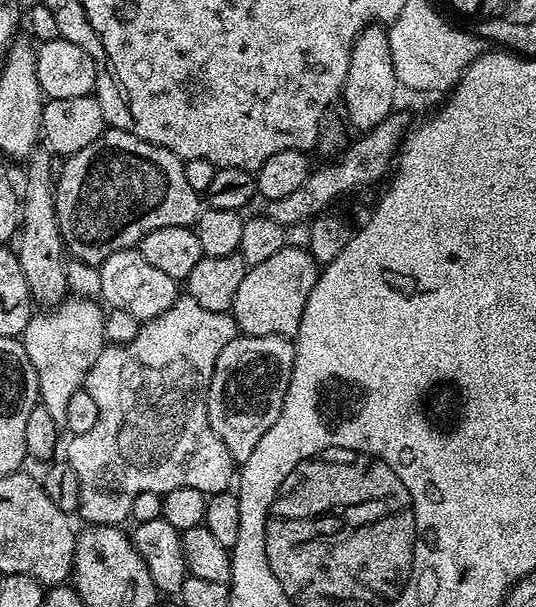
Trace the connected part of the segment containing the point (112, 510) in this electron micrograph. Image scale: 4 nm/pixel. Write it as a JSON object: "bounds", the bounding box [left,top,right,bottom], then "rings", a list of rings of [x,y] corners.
{"bounds":[64,294,238,525],"rings":[[[182,294],[164,314],[145,321],[131,341],[102,349],[100,358],[96,358],[88,370],[84,385],[84,390],[92,394],[96,402],[96,426],[92,426],[88,434],[70,436],[64,456],[65,463],[70,464],[72,470],[76,470],[76,478],[80,478],[77,515],[83,516],[87,525],[125,525],[136,494],[165,494],[180,490],[180,486],[192,486],[192,490],[213,494],[231,487],[230,479],[236,476],[236,462],[208,422],[206,399],[216,358],[220,358],[220,350],[237,335],[238,324],[230,312],[204,310],[196,298]]]}

